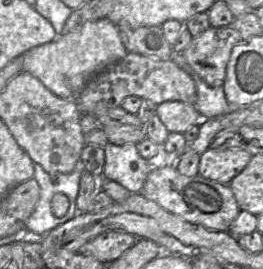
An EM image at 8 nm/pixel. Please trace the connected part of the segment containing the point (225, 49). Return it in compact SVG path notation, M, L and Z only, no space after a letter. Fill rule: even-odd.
M232 26L212 27L196 37L182 52L190 67L209 86L223 86L233 47L241 39Z

